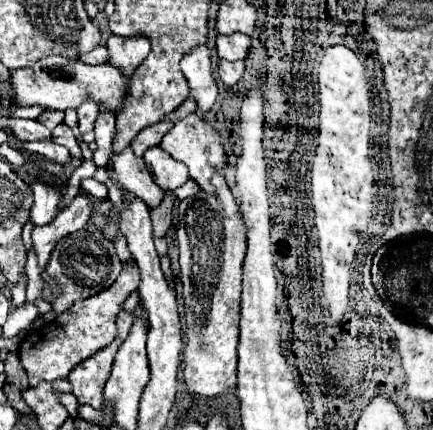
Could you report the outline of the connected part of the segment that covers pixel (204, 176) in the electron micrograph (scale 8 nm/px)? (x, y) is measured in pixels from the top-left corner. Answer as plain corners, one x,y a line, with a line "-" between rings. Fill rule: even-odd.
190,113
188,117
180,119
160,141
160,147
170,153
176,161
182,161
188,167
189,177
193,179
204,193
215,193
211,184
214,169
224,171
226,167
226,153
220,141
220,135
210,127
206,121
202,121
196,113

